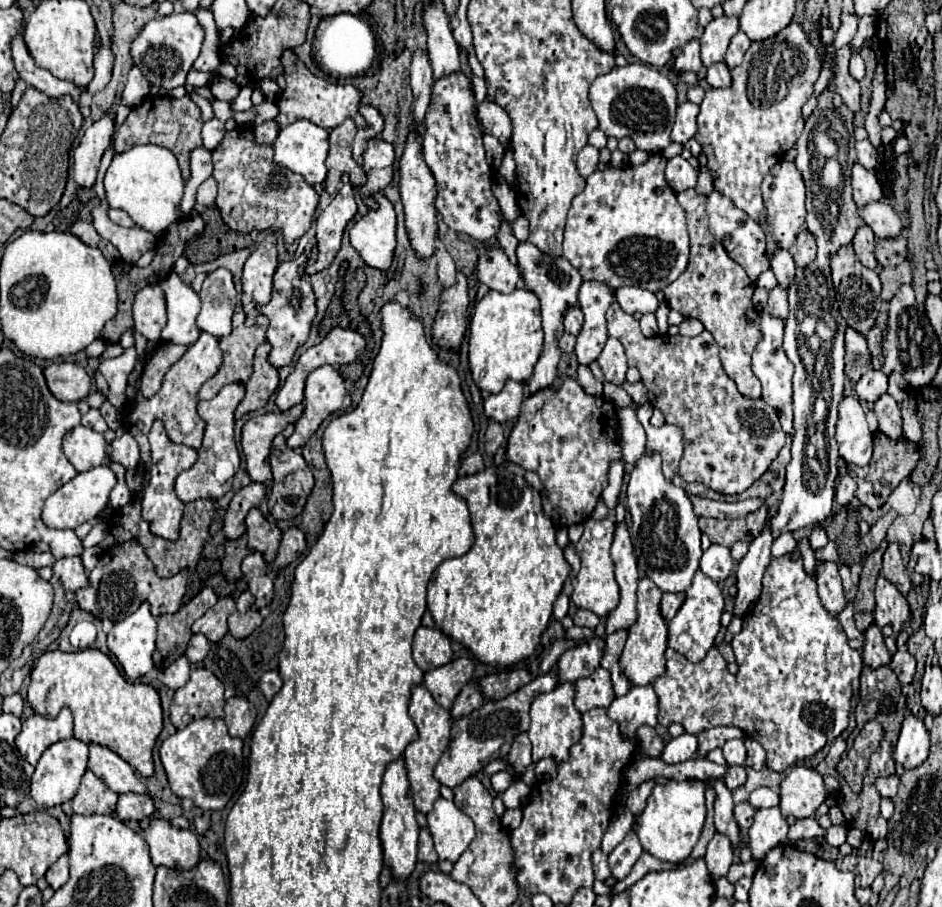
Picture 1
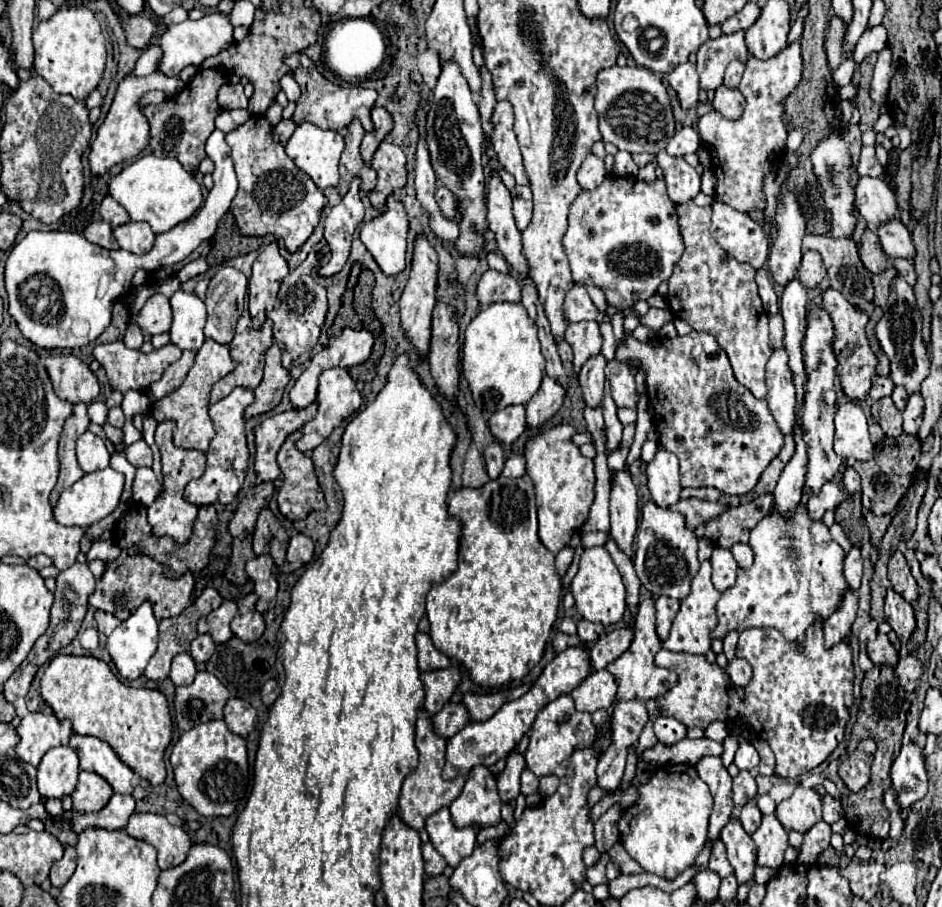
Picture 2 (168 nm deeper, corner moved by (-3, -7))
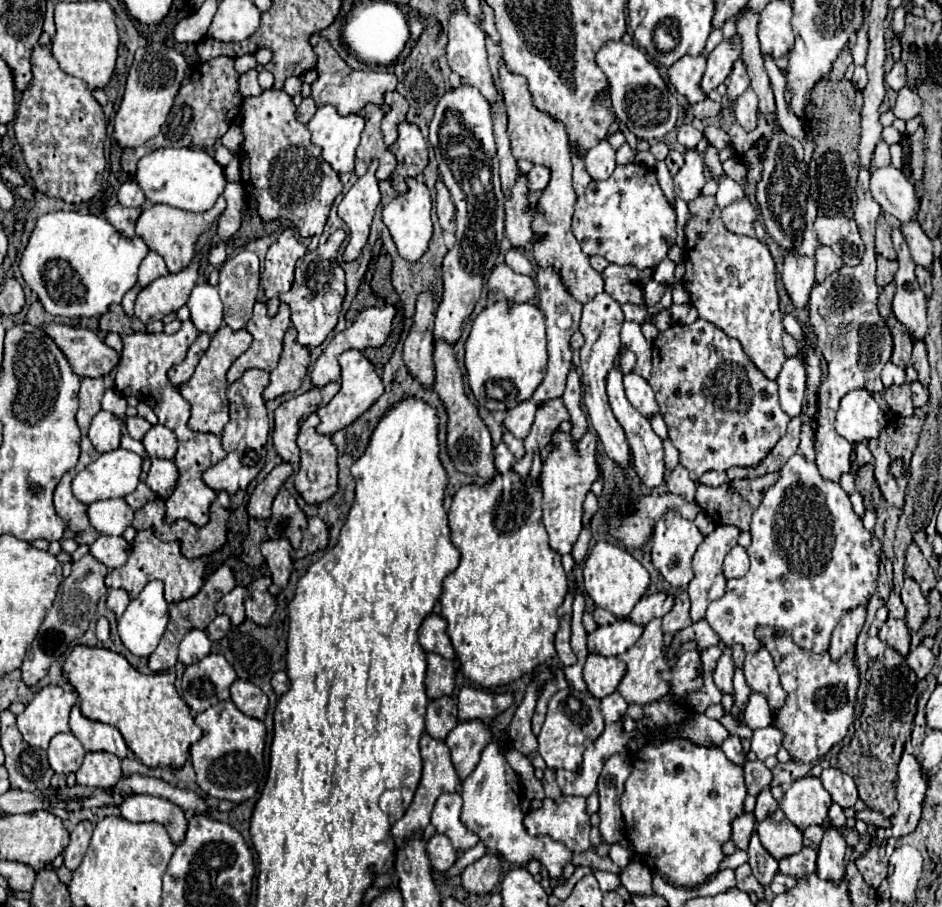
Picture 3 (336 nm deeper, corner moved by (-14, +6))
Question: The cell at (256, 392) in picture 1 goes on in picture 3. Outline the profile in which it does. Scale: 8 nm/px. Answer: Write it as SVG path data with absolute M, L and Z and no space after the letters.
M288 328L284 334L284 350L278 366L270 372L270 384L264 390L264 400L272 400L286 392L296 392L306 376L310 352L296 342L296 330Z

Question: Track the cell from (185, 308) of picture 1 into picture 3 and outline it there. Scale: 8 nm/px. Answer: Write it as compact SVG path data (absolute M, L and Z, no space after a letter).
M208 282L196 284L188 298L192 324L206 334L214 334L222 326L222 302L218 290Z

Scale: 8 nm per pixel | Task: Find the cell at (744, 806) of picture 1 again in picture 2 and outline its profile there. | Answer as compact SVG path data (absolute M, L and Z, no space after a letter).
M755 799L749 801L749 803L741 809L741 813L739 813L739 821L741 821L743 829L745 829L749 835L753 835L753 833L757 831L757 827L761 825L761 817L763 817L763 815L761 815Z

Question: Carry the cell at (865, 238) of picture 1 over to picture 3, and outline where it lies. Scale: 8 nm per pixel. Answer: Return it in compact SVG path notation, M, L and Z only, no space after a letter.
M884 216L876 222L876 252L888 260L896 260L896 252L892 248L892 226Z

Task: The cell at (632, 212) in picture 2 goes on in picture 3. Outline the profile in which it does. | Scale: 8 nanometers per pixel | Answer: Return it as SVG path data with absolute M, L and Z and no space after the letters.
M626 164L618 166L608 180L602 182L590 182L586 188L586 194L578 198L574 206L572 216L572 232L580 246L584 248L584 254L588 256L602 256L612 264L620 266L636 266L640 270L656 270L662 260L666 260L668 250L674 246L678 234L676 234L676 212L674 206L666 200L664 192L658 186L658 180L654 176L654 170L640 166L640 164Z

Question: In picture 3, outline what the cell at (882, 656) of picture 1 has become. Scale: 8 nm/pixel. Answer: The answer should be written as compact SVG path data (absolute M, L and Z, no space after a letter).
M888 618L884 622L884 626L880 628L880 640L886 642L888 646L896 648L902 656L908 654L908 648L910 648L910 632L904 624L904 620L896 620L896 618Z

